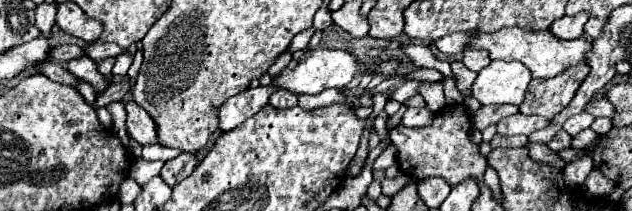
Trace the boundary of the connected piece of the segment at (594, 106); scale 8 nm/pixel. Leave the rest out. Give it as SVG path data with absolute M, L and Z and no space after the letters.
M596 98L596 100L592 100L586 106L586 112L590 112L592 116L608 116L608 118L614 118L616 116L614 104L610 104L608 98Z

